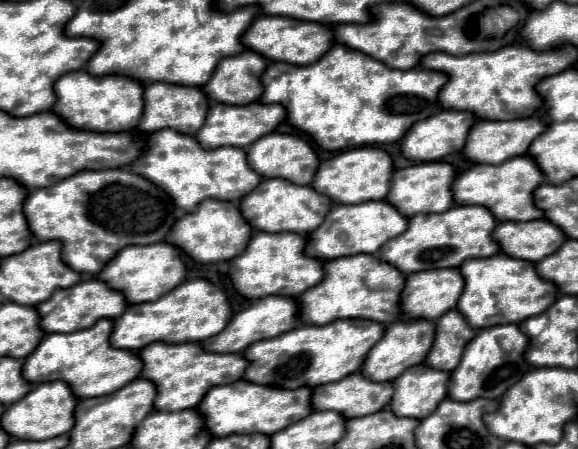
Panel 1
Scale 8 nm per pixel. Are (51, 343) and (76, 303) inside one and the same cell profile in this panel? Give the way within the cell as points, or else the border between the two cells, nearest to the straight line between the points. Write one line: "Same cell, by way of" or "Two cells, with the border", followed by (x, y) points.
Two cells, with the border (44, 334), (73, 333), (73, 331), (88, 329), (101, 319), (107, 318), (112, 320)

